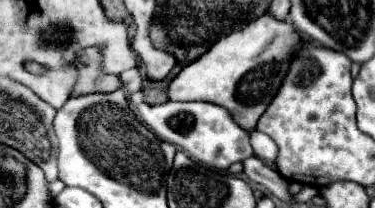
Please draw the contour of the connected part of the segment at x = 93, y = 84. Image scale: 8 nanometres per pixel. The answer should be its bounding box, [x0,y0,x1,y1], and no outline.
[73,47,121,95]

